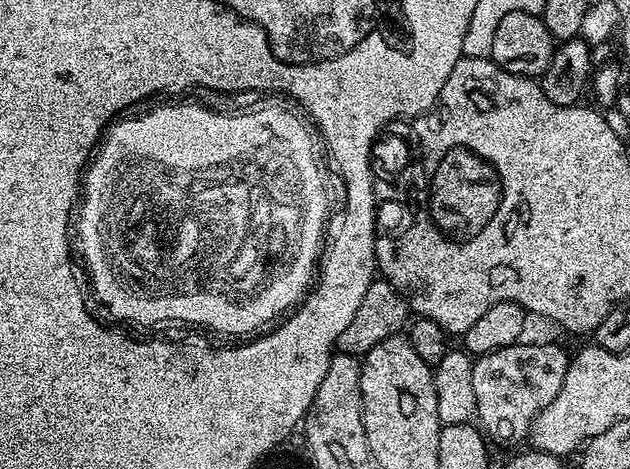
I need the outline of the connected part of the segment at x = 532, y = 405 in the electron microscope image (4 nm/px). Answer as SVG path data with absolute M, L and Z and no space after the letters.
M525 344L503 347L474 360L471 388L475 391L477 404L475 417L490 442L498 441L501 445L524 442L539 411L543 411L543 407L547 407L563 387L570 354L565 354L557 345Z

